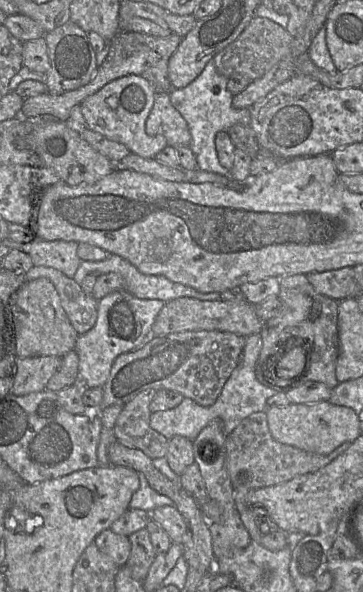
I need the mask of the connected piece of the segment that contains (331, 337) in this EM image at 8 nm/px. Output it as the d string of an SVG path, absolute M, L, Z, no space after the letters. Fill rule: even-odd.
M297 274L281 278L278 298L282 301L282 310L273 319L267 321L262 329L262 350L256 364L258 380L269 386L262 373L262 366L267 358L265 373L269 374L270 358L279 349L285 347L285 352L295 345L303 345L306 349L306 374L298 377L298 383L315 381L325 384L331 390L339 381L336 378L336 362L339 353L338 338L338 304L339 301L316 292L306 275ZM310 367L310 368L309 368Z

